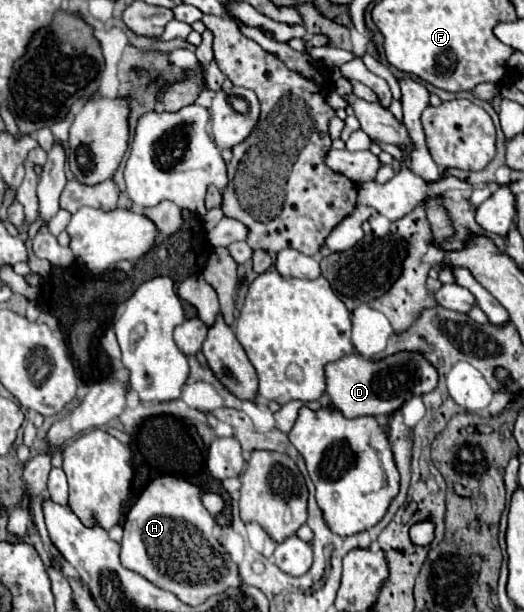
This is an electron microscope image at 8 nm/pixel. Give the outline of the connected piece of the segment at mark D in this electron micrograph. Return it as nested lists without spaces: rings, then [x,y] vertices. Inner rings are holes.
[[[400,352],[394,356],[388,356],[384,360],[366,360],[360,354],[348,354],[336,362],[326,364],[324,368],[326,372],[326,394],[330,398],[330,408],[342,412],[346,418],[358,418],[358,416],[388,416],[392,412],[396,412],[400,408],[402,402],[406,402],[410,398],[410,394],[414,396],[422,396],[426,392],[432,392],[438,384],[438,372],[436,368],[432,368],[432,364],[428,364],[428,360],[416,352]]]

